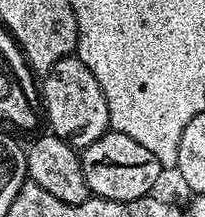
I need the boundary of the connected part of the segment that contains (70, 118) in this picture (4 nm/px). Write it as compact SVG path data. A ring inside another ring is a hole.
M77 56L62 58L49 68L47 74L42 75L43 82L43 106L47 109L47 122L50 133L57 135L61 140L65 140L70 146L82 148L93 144L93 140L100 138L107 133L111 121L109 120L109 104L105 104L105 92L101 92L101 84L97 84L97 76L85 68L85 64Z

